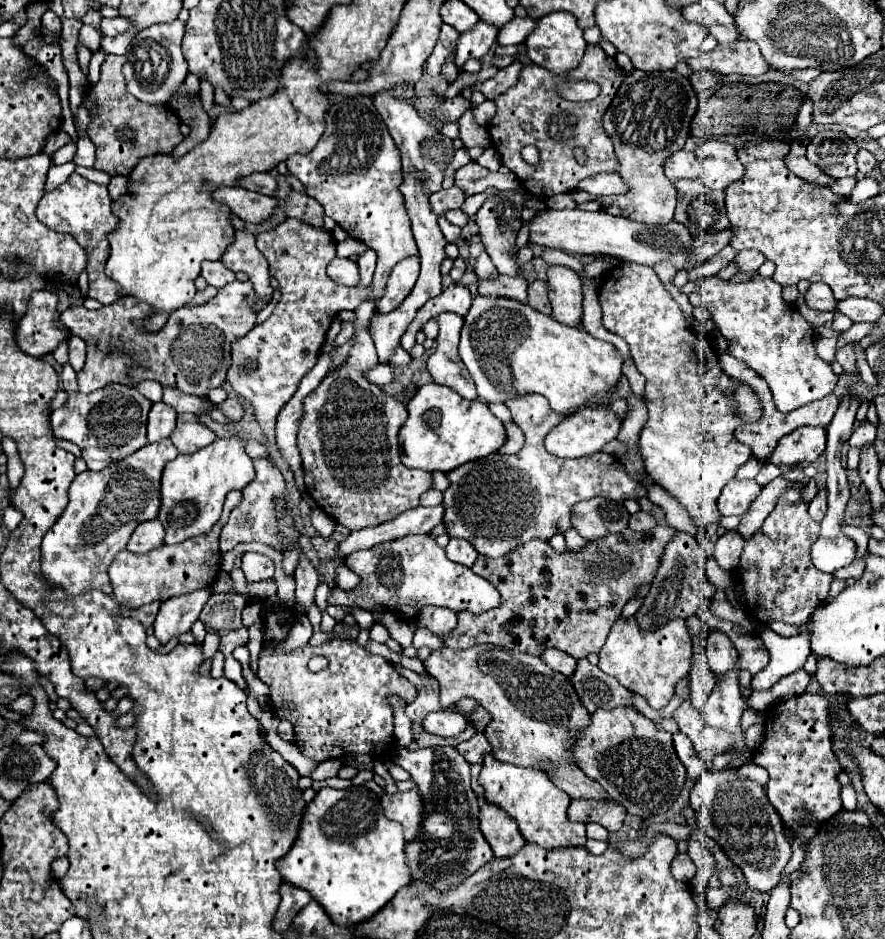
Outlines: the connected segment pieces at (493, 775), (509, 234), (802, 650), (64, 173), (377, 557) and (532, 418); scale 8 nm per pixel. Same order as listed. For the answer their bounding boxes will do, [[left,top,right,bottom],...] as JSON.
[[479,754,585,848],[477,192,527,276],[751,628,809,690],[45,162,75,192],[329,534,501,622],[443,394,647,558]]

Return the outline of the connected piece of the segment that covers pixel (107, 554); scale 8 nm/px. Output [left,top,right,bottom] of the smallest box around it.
[41,438,177,596]

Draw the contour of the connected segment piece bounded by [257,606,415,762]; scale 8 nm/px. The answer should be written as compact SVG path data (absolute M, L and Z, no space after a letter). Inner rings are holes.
M279 608L279 610L269 610L265 616L265 640L263 640L263 652L259 656L259 680L271 686L271 702L273 702L273 712L281 720L289 720L295 728L297 734L297 746L299 750L313 758L315 762L331 760L331 758L341 758L345 754L357 754L357 752L367 752L373 758L391 758L393 750L393 712L391 706L387 704L387 694L399 694L407 702L415 698L415 686L403 678L389 660L381 656L371 656L367 654L359 644L349 642L349 640L329 640L319 646L301 646L293 652L283 650L283 642L295 622L293 608ZM311 656L325 656L329 660L329 666L321 672L309 672L307 662Z

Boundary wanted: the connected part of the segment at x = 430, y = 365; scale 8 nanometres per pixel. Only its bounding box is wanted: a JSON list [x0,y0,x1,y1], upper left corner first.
[427,312,475,400]

